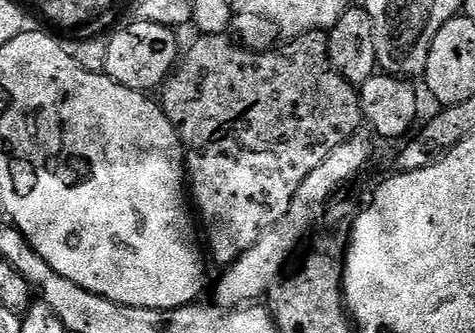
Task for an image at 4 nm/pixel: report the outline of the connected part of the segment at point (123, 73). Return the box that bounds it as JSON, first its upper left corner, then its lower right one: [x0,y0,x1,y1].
[104,20,179,92]

